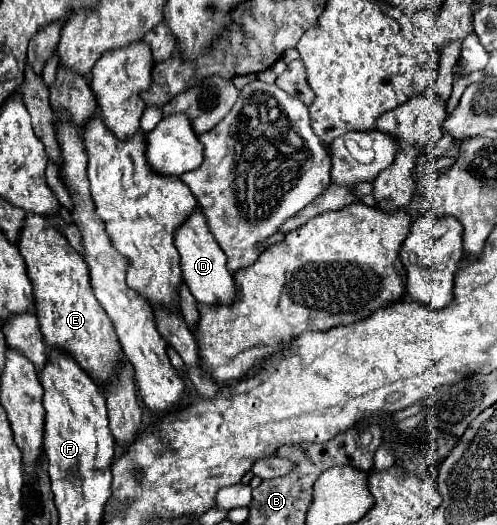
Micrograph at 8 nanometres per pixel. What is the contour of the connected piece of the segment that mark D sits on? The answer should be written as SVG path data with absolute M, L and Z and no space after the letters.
M199 208L193 212L193 216L175 232L175 246L179 248L181 256L181 272L183 280L189 286L191 294L197 298L197 302L203 302L207 306L219 306L219 304L233 304L237 296L233 274L225 266L225 254L221 252L219 244L215 242L213 234L207 230L207 220L199 212Z

